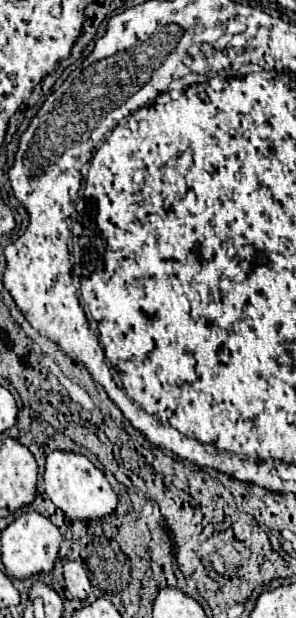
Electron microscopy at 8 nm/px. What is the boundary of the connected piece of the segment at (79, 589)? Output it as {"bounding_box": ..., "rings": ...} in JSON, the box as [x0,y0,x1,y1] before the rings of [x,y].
{"bounding_box":[63,562,91,600],"rings":[[[65,562],[63,574],[65,574],[67,590],[73,594],[73,598],[87,600],[89,594],[91,594],[91,582],[89,582],[85,566],[79,564],[79,562]]]}

